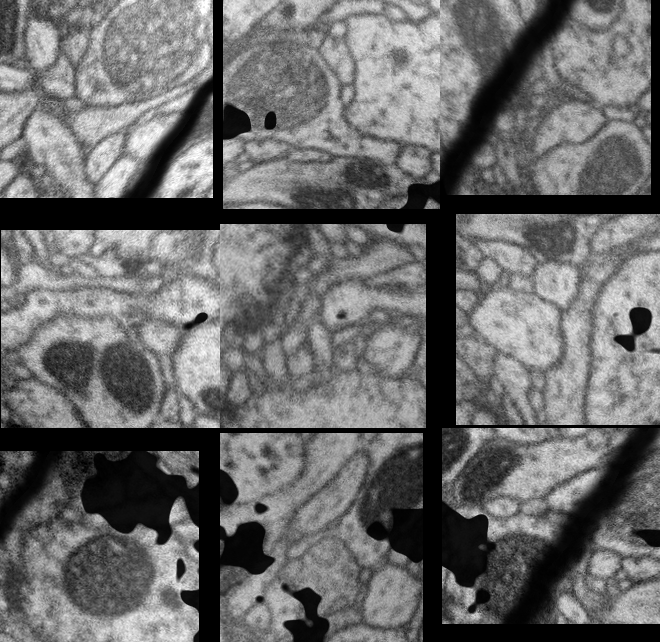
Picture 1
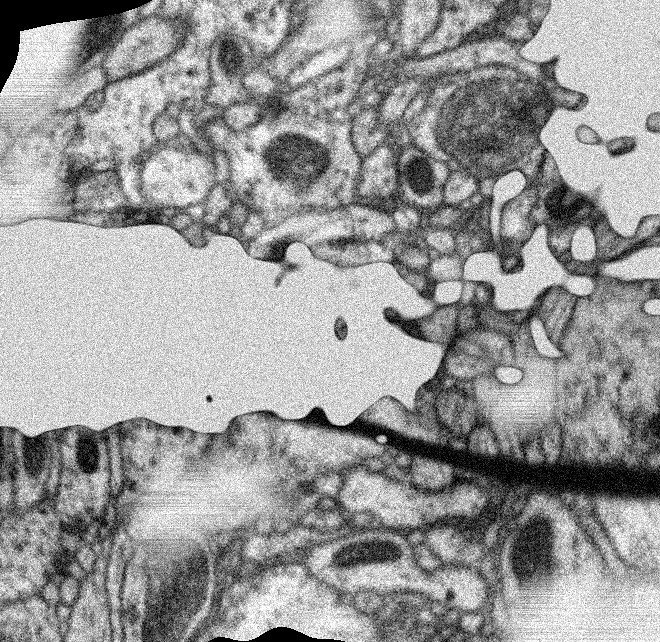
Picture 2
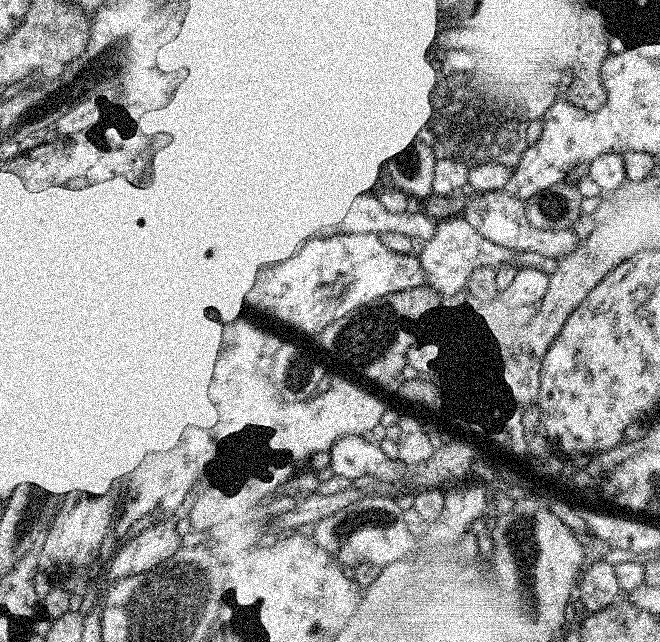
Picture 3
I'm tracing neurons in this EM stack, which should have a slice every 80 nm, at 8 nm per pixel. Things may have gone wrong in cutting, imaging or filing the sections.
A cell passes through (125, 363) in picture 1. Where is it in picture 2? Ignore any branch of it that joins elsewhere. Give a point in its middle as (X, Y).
(547, 574)

